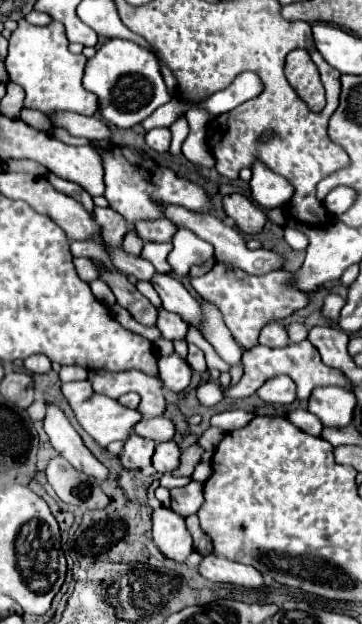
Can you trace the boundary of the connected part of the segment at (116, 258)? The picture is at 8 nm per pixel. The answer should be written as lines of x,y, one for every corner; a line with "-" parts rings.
109,247
109,259
111,259
111,263
113,263
115,269
123,271
125,275
133,275
133,277
139,279
139,281
151,283
153,275
157,273
155,267
153,267
149,261
145,261
143,257
127,255
123,249
111,249
111,247

